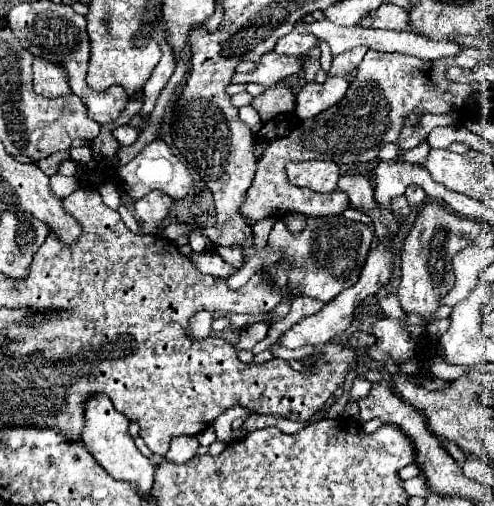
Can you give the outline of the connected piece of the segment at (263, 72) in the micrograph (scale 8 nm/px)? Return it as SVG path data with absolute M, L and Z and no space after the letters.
M272 51L272 53L268 53L268 55L264 55L260 59L260 63L254 69L254 73L248 73L248 75L234 73L232 83L248 83L248 81L254 81L254 83L260 83L264 87L270 87L270 85L278 83L280 79L286 79L286 77L298 74L302 69L300 58L278 55L278 53Z

